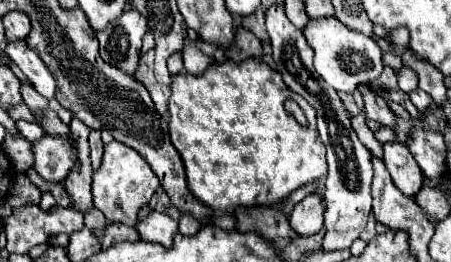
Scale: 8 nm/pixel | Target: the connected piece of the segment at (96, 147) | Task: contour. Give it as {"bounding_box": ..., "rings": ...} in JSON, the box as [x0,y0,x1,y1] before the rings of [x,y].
{"bounding_box":[88,130,104,170],"rings":[[[92,130],[90,136],[88,136],[88,140],[90,140],[92,170],[96,170],[96,168],[100,168],[100,162],[102,162],[102,148],[104,148],[104,144],[102,144],[102,138],[100,138],[100,132],[98,130]]]}

